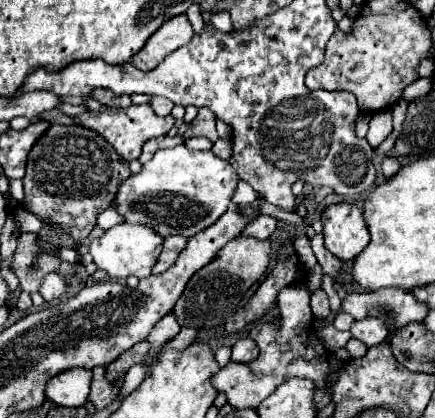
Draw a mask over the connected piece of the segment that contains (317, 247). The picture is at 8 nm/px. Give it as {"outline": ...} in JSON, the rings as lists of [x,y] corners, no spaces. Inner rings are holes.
{"outline":[[[318,233],[316,237],[312,237],[312,249],[314,249],[314,255],[316,255],[318,263],[322,265],[324,273],[330,275],[336,283],[342,283],[340,271],[342,271],[344,263],[342,263],[338,257],[334,257],[334,255],[324,247],[324,237],[322,237],[320,233]]]}

